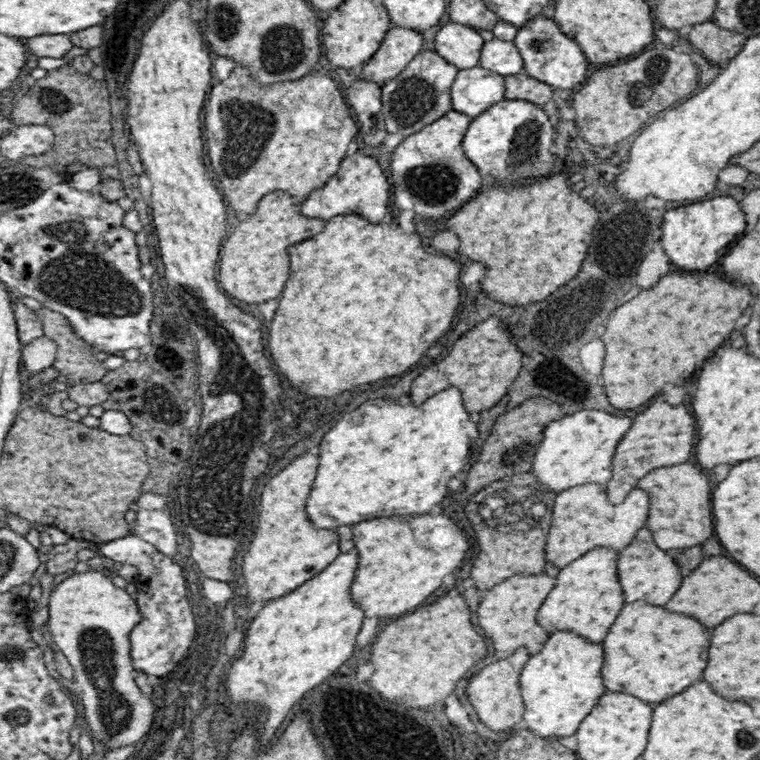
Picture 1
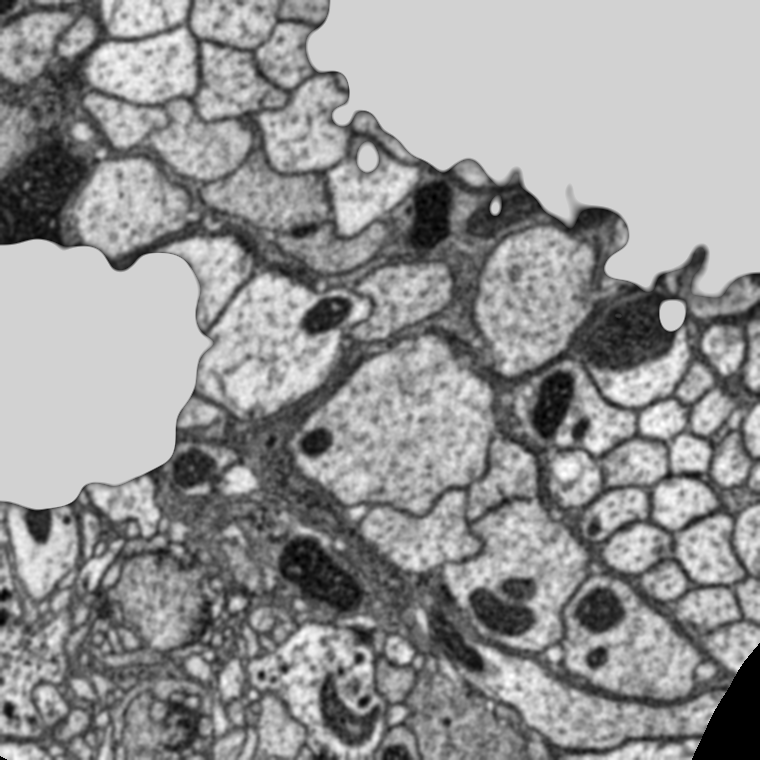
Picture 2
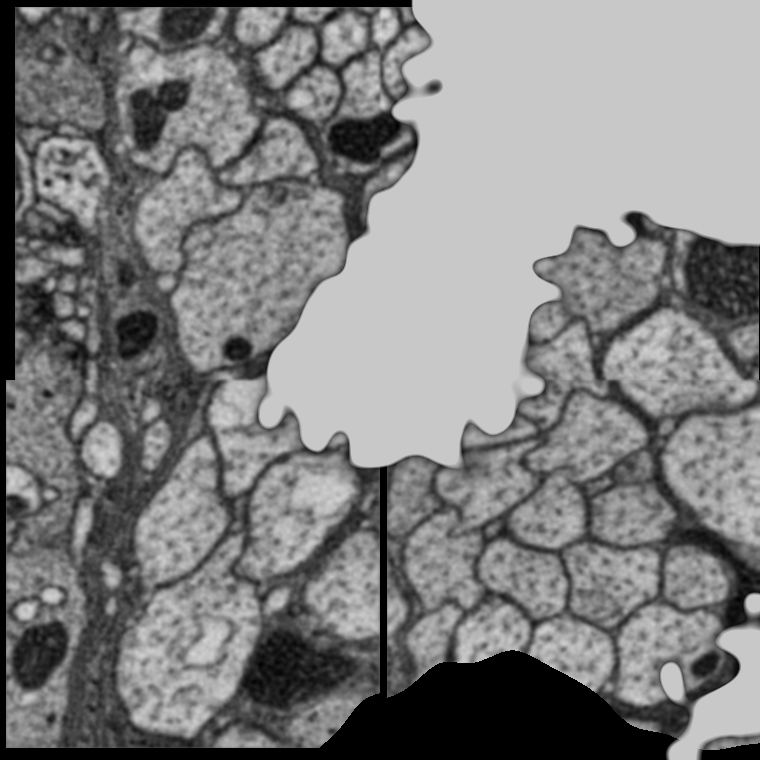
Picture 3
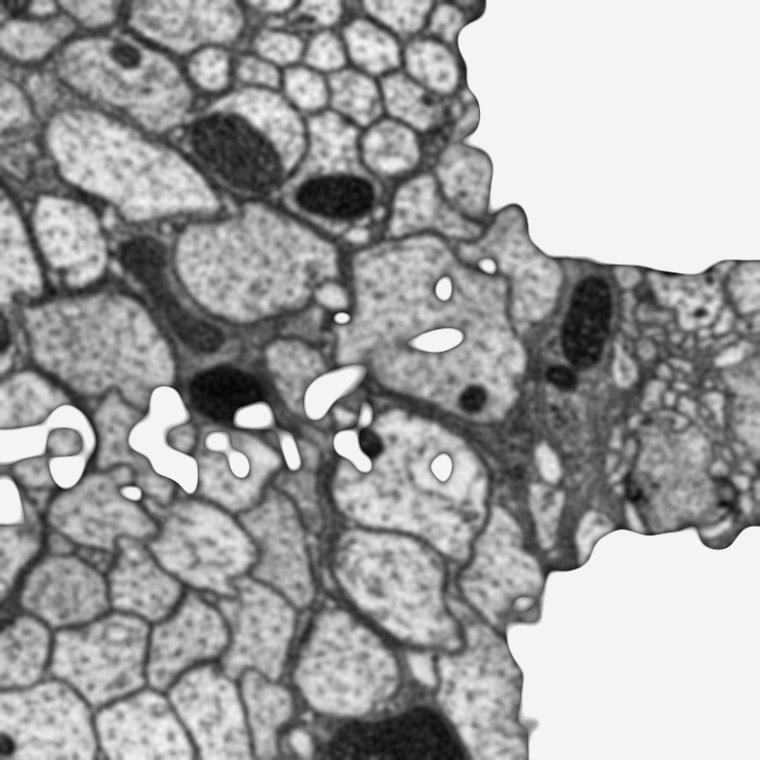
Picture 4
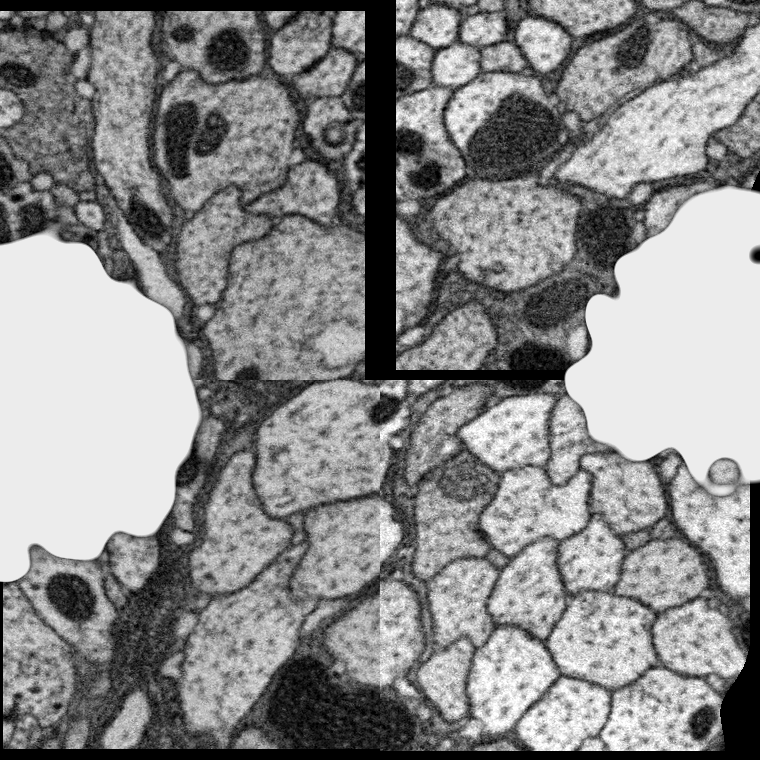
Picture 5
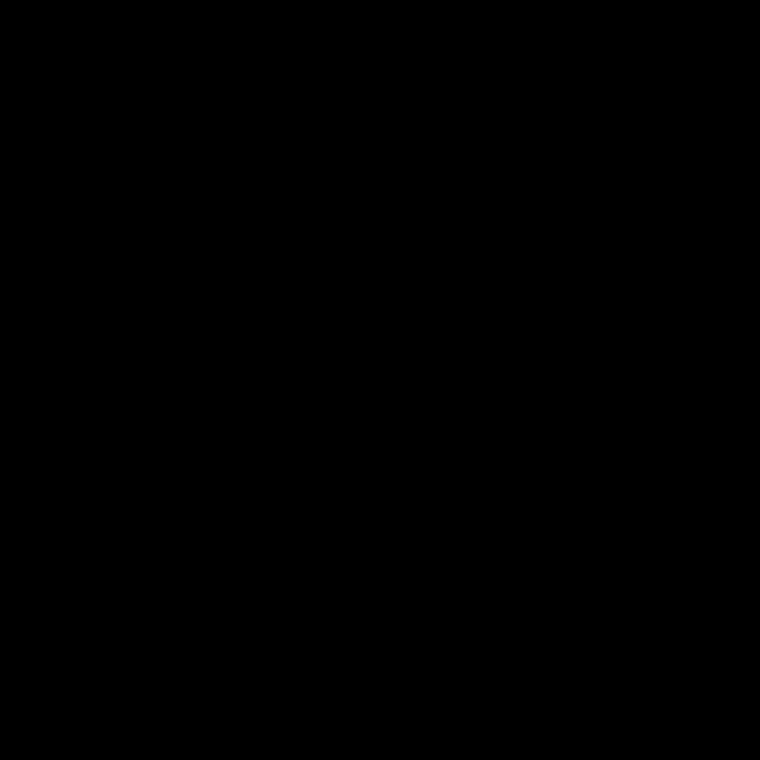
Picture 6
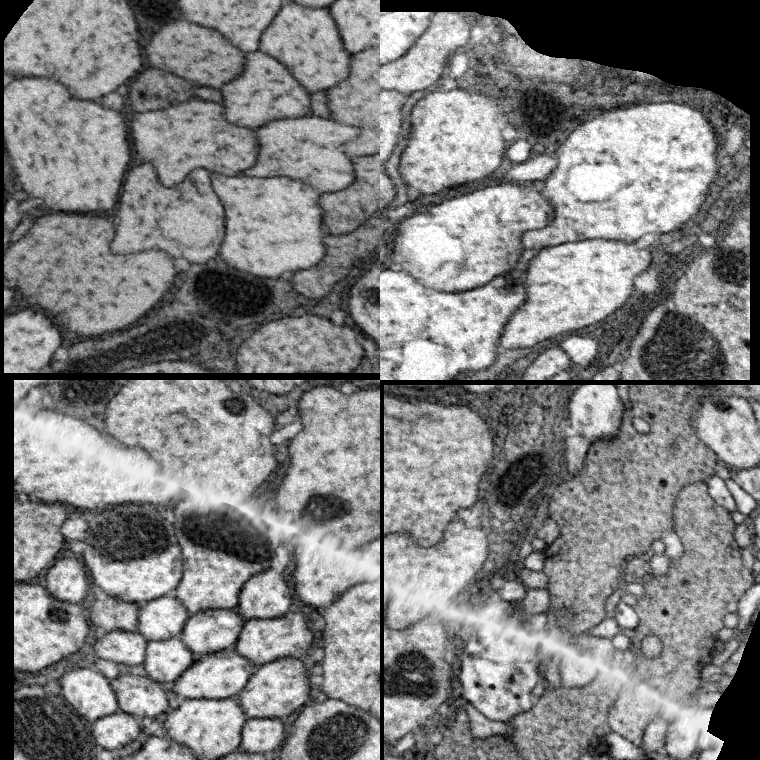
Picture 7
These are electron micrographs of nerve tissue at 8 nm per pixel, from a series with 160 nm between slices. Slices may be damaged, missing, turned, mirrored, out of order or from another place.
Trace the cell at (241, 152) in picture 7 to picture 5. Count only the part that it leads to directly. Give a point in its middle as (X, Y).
(625, 491)

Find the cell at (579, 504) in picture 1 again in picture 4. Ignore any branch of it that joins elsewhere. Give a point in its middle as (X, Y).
(199, 544)

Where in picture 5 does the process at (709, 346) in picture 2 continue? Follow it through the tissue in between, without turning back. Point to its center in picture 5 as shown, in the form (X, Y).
(542, 42)

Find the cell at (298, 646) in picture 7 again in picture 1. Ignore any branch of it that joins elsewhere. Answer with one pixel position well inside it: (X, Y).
(402, 44)

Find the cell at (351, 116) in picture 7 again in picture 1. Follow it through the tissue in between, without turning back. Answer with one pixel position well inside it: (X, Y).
(507, 614)

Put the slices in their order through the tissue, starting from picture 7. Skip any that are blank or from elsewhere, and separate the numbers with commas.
7, 3, 4, 2, 5, 1

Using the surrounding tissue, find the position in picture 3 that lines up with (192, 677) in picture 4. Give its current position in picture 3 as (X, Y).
(523, 591)

